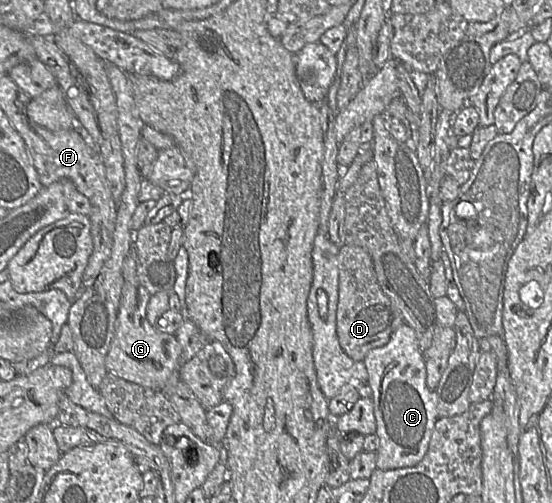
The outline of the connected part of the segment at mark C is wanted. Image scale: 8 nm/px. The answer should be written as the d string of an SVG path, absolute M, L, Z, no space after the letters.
M406 323L399 326L388 343L370 350L363 360L372 390L375 434L379 438L376 468L391 470L413 467L425 456L439 416L436 391L428 388L426 367L415 331Z

